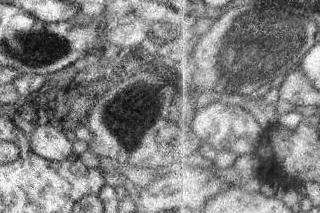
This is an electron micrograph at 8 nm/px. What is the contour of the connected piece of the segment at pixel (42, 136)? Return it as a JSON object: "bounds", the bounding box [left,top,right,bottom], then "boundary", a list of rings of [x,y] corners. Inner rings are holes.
{"bounds":[27,125,75,161],"boundary":[[[37,125],[27,136],[30,149],[44,159],[60,161],[75,155],[72,142],[56,126]]]}

